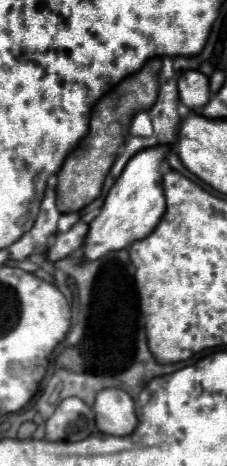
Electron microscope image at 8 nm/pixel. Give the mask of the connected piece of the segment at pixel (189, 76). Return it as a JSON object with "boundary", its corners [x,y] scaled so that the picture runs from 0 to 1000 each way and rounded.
{"boundary":[[[828,150],[828,155],[793,159],[784,197],[793,197],[793,215],[837,236],[890,236],[916,223],[916,215],[925,215],[916,163],[899,163],[872,150]]]}

